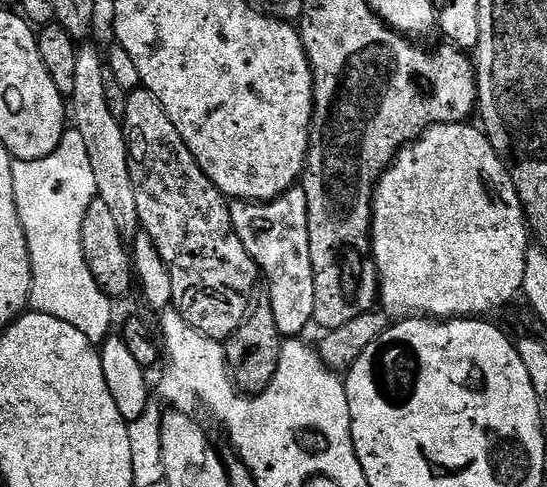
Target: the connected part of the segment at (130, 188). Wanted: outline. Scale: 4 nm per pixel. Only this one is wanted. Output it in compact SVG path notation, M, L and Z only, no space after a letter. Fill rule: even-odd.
M82 45L75 60L75 92L71 95L71 122L87 143L87 160L91 160L91 172L95 172L97 197L107 204L115 228L121 237L132 240L141 230L139 207L135 205L135 184L129 167L129 143L122 119L116 118L107 104L103 88L103 72L107 69L103 54L93 46Z

